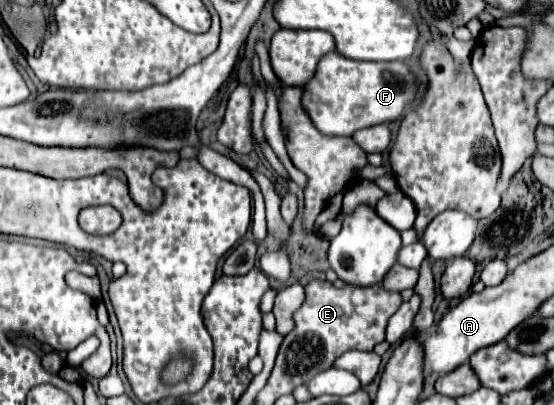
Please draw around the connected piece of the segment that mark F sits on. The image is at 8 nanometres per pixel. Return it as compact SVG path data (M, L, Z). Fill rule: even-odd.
M330 51L318 61L312 81L308 81L302 91L302 107L322 135L350 137L358 129L402 117L408 103L414 99L418 85L402 61L366 63Z

